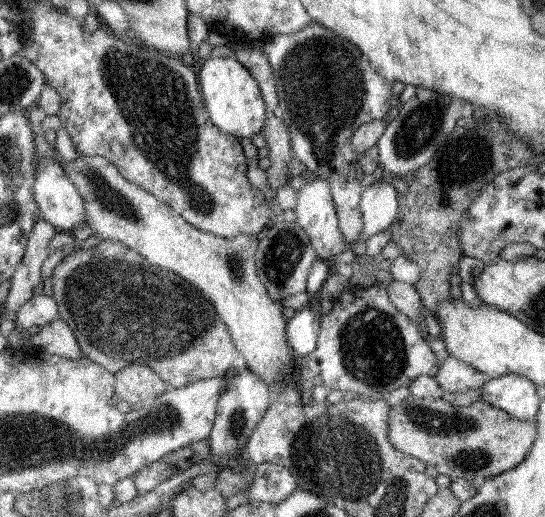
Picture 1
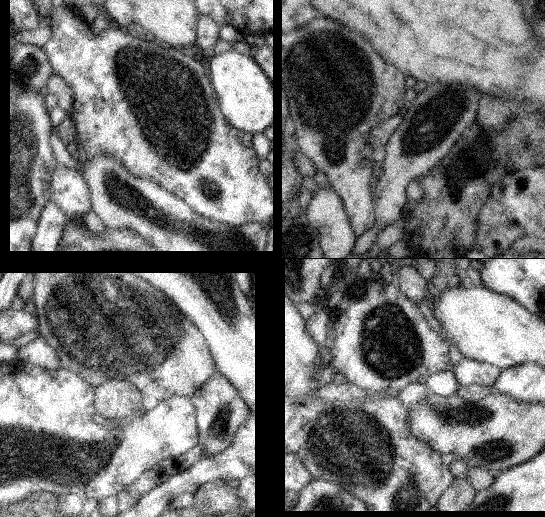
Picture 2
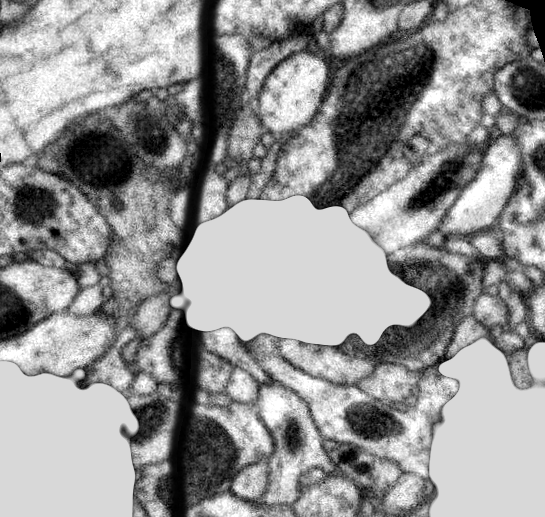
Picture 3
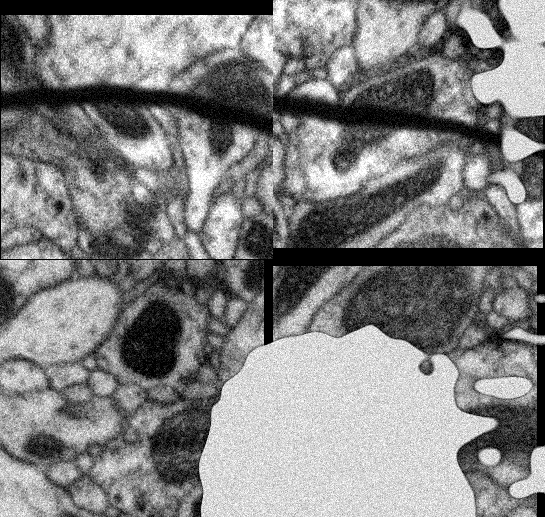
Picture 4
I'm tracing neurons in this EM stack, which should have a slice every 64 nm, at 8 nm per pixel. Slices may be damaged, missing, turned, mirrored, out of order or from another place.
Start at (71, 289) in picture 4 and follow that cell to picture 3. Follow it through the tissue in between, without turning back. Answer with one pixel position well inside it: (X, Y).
(55, 349)

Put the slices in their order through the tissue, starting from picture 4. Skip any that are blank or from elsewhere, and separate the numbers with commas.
4, 2, 1, 3

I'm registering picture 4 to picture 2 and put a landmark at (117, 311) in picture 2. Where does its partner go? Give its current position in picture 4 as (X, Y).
(401, 293)

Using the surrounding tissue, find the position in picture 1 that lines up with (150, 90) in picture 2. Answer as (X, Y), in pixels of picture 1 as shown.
(140, 98)

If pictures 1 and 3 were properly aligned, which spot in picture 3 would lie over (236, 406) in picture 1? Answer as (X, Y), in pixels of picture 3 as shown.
(289, 405)

